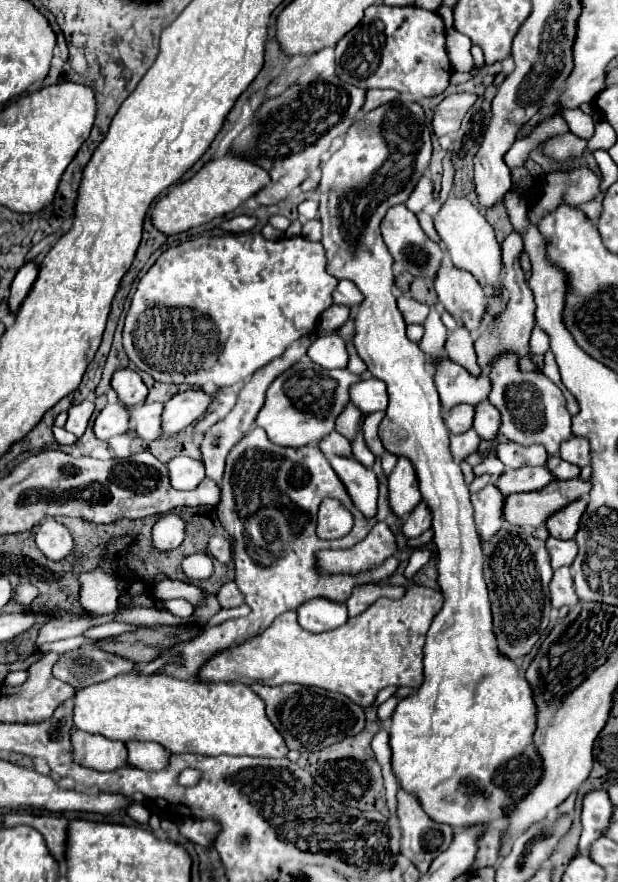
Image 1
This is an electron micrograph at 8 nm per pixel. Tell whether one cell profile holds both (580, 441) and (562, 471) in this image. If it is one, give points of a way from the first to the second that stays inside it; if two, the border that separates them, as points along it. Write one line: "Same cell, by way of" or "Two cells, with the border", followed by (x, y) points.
Two cells, with the border (558, 454), (560, 455), (560, 458), (562, 458), (562, 460), (565, 460), (567, 463), (570, 464), (575, 464), (576, 466), (579, 466), (581, 469)

